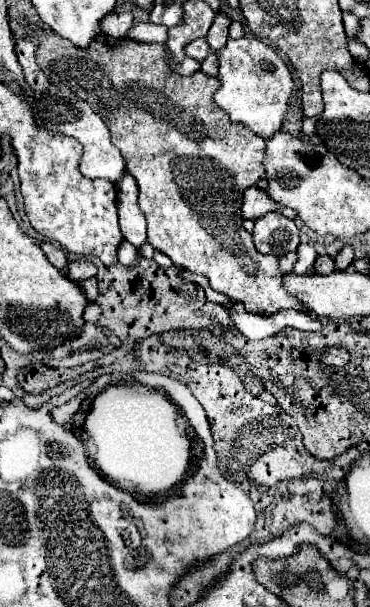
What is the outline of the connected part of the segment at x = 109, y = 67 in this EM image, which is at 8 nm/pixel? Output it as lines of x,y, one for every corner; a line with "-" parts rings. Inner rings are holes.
36,24
30,26
32,28
32,34
38,42
38,48
36,48
36,58
38,58
38,66
42,68
42,72
48,76
50,84
66,84
78,98
86,100
94,112
98,112
104,122
108,124
110,132
112,132
112,144
118,146
118,150
122,152
122,156
126,158
126,168
128,172
136,178
138,182
138,188
140,188
140,196
138,196
138,206
140,210
146,214
146,220
148,220
148,242
164,252
176,266
184,268
184,270
190,270
190,272
198,272
202,276
208,278
210,282
210,288
214,288
216,292
222,292
224,296
228,296
232,302
242,302
246,312
252,312
252,314
274,314
282,308
296,308
296,310
306,310
302,306
302,302
298,302
292,294
288,294
282,286
282,272
278,268
278,258
276,256
264,256
264,254
258,254
258,250
254,248
254,242
252,242
252,234
242,226
244,218
242,218
242,192
250,186
256,186
256,182
264,176
264,168
262,168
262,158
266,156
266,148
264,148
264,140
256,134
252,134
252,131
245,128
242,124
232,122
227,114
224,114
224,110
214,104
212,96
214,92
218,90
218,80
212,78
212,76
206,76
204,72
194,72
190,76
178,76
170,64
166,64
166,46
164,44
142,44
142,42
134,42
130,38
110,38
110,36
96,36
88,48
76,48
74,44
70,44
70,40
54,34
54,32
46,32
42,28
38,28

